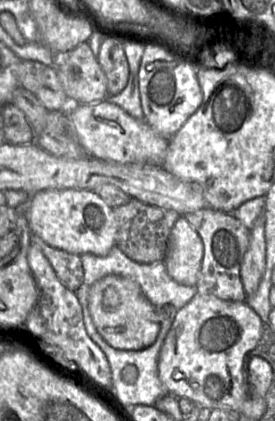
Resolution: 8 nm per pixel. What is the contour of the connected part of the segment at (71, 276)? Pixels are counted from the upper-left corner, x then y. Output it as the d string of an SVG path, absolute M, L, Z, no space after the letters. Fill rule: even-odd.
M32 233L31 242L39 246L61 283L75 293L84 281L81 257L53 248Z

